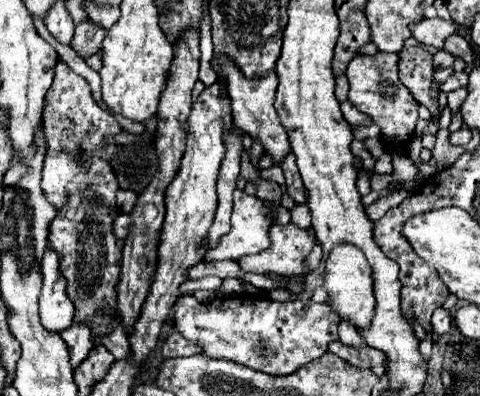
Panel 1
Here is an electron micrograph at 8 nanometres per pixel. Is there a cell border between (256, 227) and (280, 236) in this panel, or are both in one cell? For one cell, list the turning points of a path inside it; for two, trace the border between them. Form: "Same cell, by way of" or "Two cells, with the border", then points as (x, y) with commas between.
Two cells, with the border (238, 262), (239, 259), (247, 255), (261, 253), (261, 251), (271, 246), (269, 231), (272, 224)

